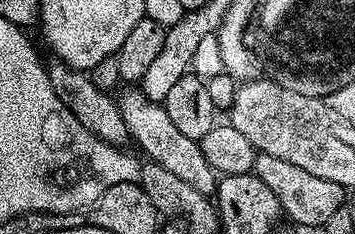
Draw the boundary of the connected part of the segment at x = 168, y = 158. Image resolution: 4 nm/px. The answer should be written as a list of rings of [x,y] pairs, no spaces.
[[[125,89],[125,92],[123,91],[117,99],[117,108],[121,110],[132,142],[134,144],[137,142],[141,146],[141,151],[145,154],[144,158],[150,163],[163,165],[163,169],[168,169],[171,173],[175,173],[175,177],[187,181],[191,189],[203,193],[206,197],[212,196],[217,190],[218,176],[213,166],[207,161],[207,157],[203,157],[200,142],[179,133],[179,129],[175,129],[175,124],[171,122],[171,117],[167,117],[164,106],[149,100],[141,90]]]

